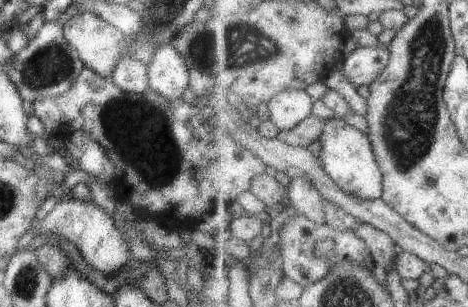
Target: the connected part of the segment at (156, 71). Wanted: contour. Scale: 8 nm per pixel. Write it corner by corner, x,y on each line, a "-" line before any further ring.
155,43
151,61
148,63
148,77
150,90
165,97
167,101
190,98
191,75
174,43
160,47

